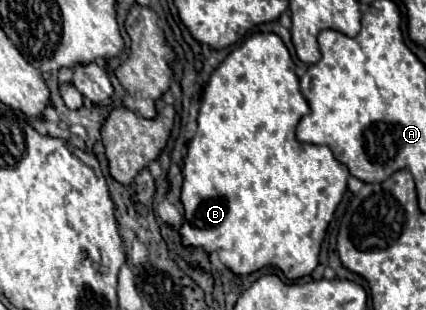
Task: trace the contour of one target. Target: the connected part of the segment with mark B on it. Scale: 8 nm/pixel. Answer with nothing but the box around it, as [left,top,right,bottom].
[180,33,350,281]

